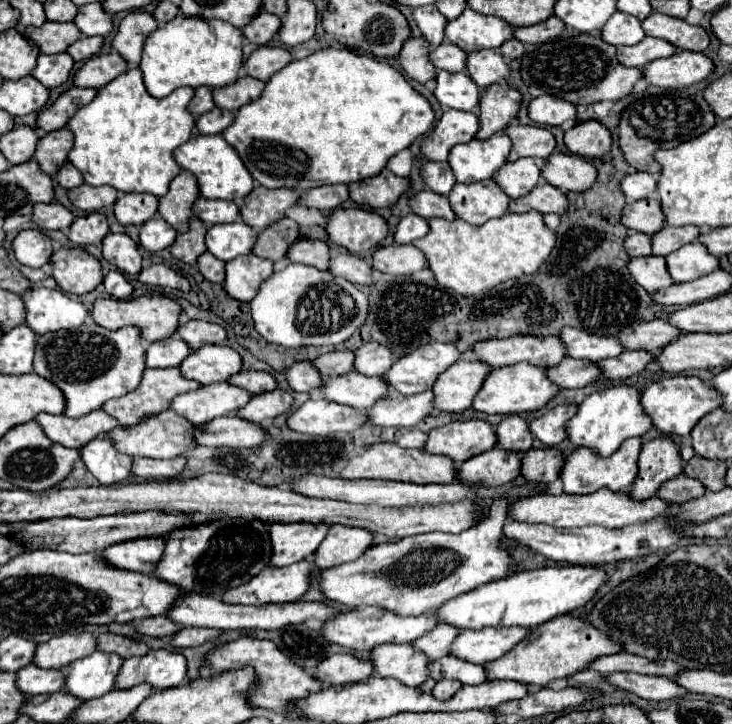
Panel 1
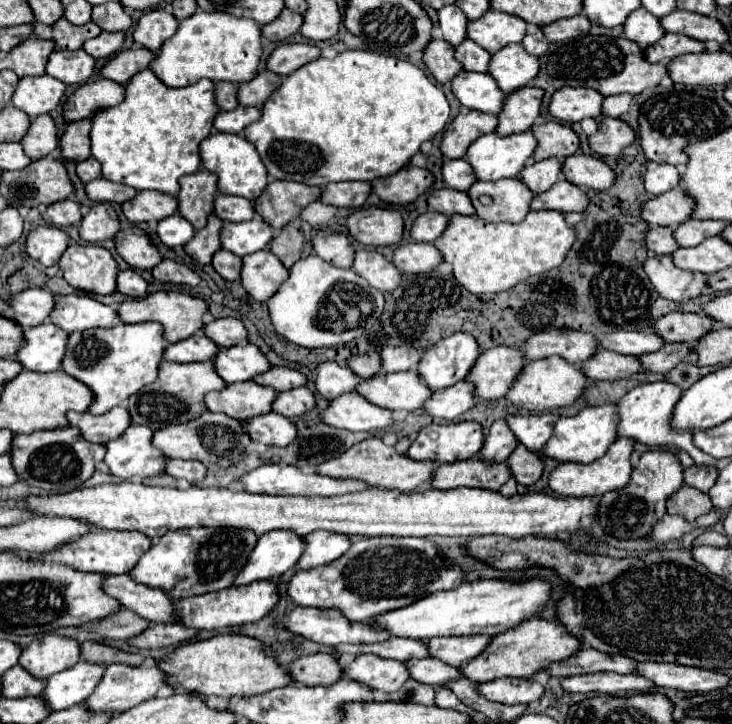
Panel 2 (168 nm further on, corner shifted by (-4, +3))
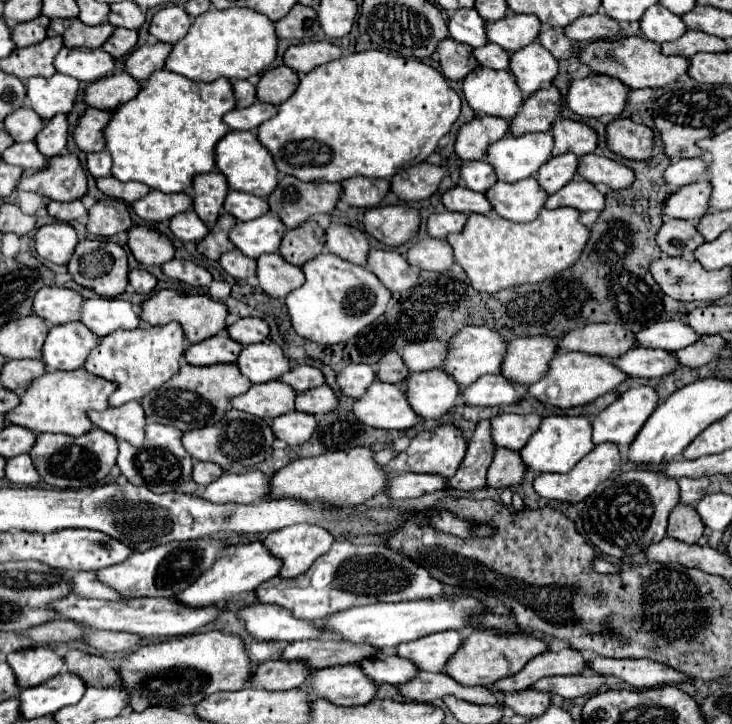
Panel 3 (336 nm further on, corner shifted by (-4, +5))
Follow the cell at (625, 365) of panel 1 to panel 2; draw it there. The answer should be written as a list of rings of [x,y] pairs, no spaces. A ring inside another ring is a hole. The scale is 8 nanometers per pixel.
[[[665,344],[665,346],[661,346],[655,352],[641,354],[639,356],[639,364],[647,372],[669,372],[685,356],[689,356],[689,352],[691,352],[689,344]]]

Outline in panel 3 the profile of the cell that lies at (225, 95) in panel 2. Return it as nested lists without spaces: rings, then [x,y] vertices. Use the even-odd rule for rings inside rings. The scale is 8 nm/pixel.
[[[235,80],[233,88],[235,88],[235,98],[237,98],[237,108],[247,108],[253,102],[257,102],[257,92],[255,92],[253,82],[249,82],[249,80]]]

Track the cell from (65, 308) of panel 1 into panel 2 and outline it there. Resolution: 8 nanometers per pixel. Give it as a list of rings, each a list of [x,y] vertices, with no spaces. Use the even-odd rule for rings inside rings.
[[[59,294],[49,320],[61,330],[89,330],[97,326],[113,326],[117,322],[115,308],[97,302],[87,294]]]

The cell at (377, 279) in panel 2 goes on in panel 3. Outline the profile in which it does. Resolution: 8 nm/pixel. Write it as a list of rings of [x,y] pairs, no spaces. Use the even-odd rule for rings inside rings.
[[[371,248],[367,268],[375,272],[391,292],[409,290],[417,284],[417,278],[419,278],[419,270],[409,266],[405,256],[401,256],[395,250]]]

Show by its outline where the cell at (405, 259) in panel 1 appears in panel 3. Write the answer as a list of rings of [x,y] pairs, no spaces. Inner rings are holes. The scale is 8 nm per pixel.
[[[425,238],[409,248],[407,262],[421,270],[445,272],[455,262],[455,256],[453,256],[453,248],[447,244],[447,240]]]

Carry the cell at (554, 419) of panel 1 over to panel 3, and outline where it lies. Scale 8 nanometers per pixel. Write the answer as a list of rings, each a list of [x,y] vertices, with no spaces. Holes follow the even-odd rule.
[[[501,414],[489,420],[491,436],[497,448],[519,450],[531,438],[531,434],[539,428],[541,416],[537,414]]]

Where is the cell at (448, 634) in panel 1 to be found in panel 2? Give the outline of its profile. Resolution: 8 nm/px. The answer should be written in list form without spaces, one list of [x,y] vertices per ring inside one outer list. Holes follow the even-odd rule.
[[[391,638],[387,642],[379,644],[367,644],[367,646],[337,646],[335,654],[379,654],[381,658],[391,658],[391,660],[401,660],[407,662],[411,658],[427,658],[429,656],[429,646],[425,640],[415,640],[415,638]]]

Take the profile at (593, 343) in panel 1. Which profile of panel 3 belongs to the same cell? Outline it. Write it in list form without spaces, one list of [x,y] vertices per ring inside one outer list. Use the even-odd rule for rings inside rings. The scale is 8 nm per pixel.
[[[667,320],[655,322],[653,326],[641,330],[637,336],[637,346],[647,348],[663,348],[669,352],[687,348],[699,340],[699,334],[683,320]]]

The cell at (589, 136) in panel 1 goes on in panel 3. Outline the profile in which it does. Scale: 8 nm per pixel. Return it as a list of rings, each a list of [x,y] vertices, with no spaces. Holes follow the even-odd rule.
[[[617,118],[607,126],[607,146],[629,160],[649,160],[653,152],[653,130],[631,118]]]

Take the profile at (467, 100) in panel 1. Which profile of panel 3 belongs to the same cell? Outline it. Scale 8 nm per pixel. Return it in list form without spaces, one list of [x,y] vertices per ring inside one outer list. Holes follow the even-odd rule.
[[[475,68],[463,80],[463,94],[475,114],[511,120],[523,106],[523,94],[511,70]]]

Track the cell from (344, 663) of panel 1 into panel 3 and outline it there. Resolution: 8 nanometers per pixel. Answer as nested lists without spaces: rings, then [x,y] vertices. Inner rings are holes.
[[[271,660],[251,670],[247,686],[263,688],[269,692],[293,690],[301,688],[303,680],[307,678],[307,672],[311,672],[311,668],[303,668],[303,664],[287,664],[285,660]]]

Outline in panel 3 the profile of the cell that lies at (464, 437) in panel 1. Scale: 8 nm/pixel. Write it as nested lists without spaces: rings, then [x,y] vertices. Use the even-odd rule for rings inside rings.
[[[439,426],[435,430],[425,430],[419,432],[407,450],[403,450],[401,454],[397,454],[389,464],[383,466],[385,474],[403,474],[403,472],[415,472],[415,474],[439,474],[443,478],[451,478],[461,460],[463,460],[463,452],[467,450],[467,442],[461,436],[461,430],[455,426]]]

